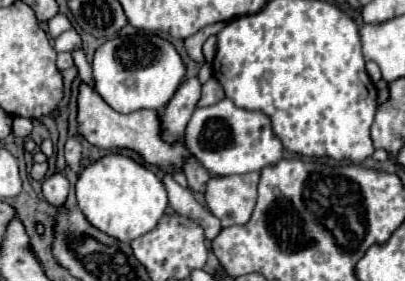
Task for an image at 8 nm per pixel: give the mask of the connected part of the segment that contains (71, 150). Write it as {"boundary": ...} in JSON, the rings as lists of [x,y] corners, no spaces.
{"boundary":[[[74,135],[74,137],[70,137],[70,139],[66,141],[66,151],[64,151],[64,155],[66,155],[68,165],[70,165],[74,171],[80,171],[82,145],[80,145],[80,141],[78,141],[78,137],[76,137],[76,135]]]}

